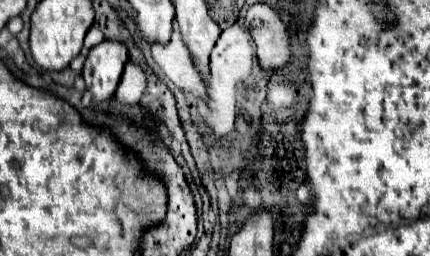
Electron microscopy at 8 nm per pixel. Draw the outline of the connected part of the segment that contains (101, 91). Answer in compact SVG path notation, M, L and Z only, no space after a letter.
M104 39L102 43L90 49L82 75L96 103L106 101L114 95L126 61L128 61L128 49L118 41Z

